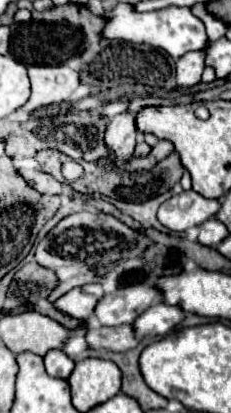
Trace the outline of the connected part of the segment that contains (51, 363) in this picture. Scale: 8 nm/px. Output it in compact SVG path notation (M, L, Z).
M50 350L46 356L44 356L44 364L46 364L46 372L54 378L62 378L66 380L72 370L74 370L74 360L70 360L62 350Z

